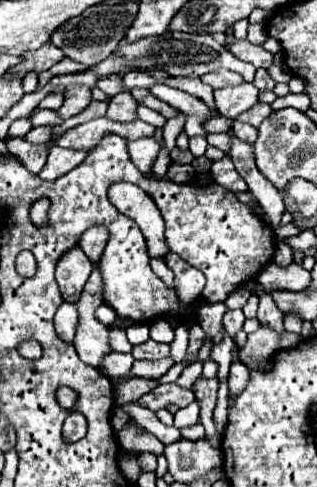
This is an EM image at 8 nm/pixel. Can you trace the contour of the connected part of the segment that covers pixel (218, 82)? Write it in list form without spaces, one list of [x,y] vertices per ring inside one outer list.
[[[217,69],[213,73],[203,75],[203,83],[217,89],[217,87],[227,87],[227,85],[239,85],[239,83],[243,83],[243,77],[229,69]]]

